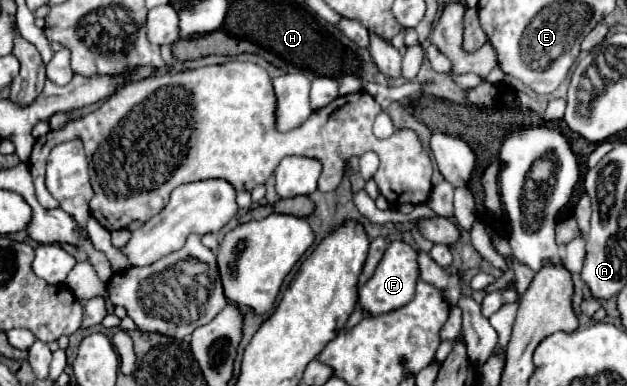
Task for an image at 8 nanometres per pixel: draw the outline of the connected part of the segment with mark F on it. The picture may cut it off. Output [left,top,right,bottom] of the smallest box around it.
[358,241,420,317]

